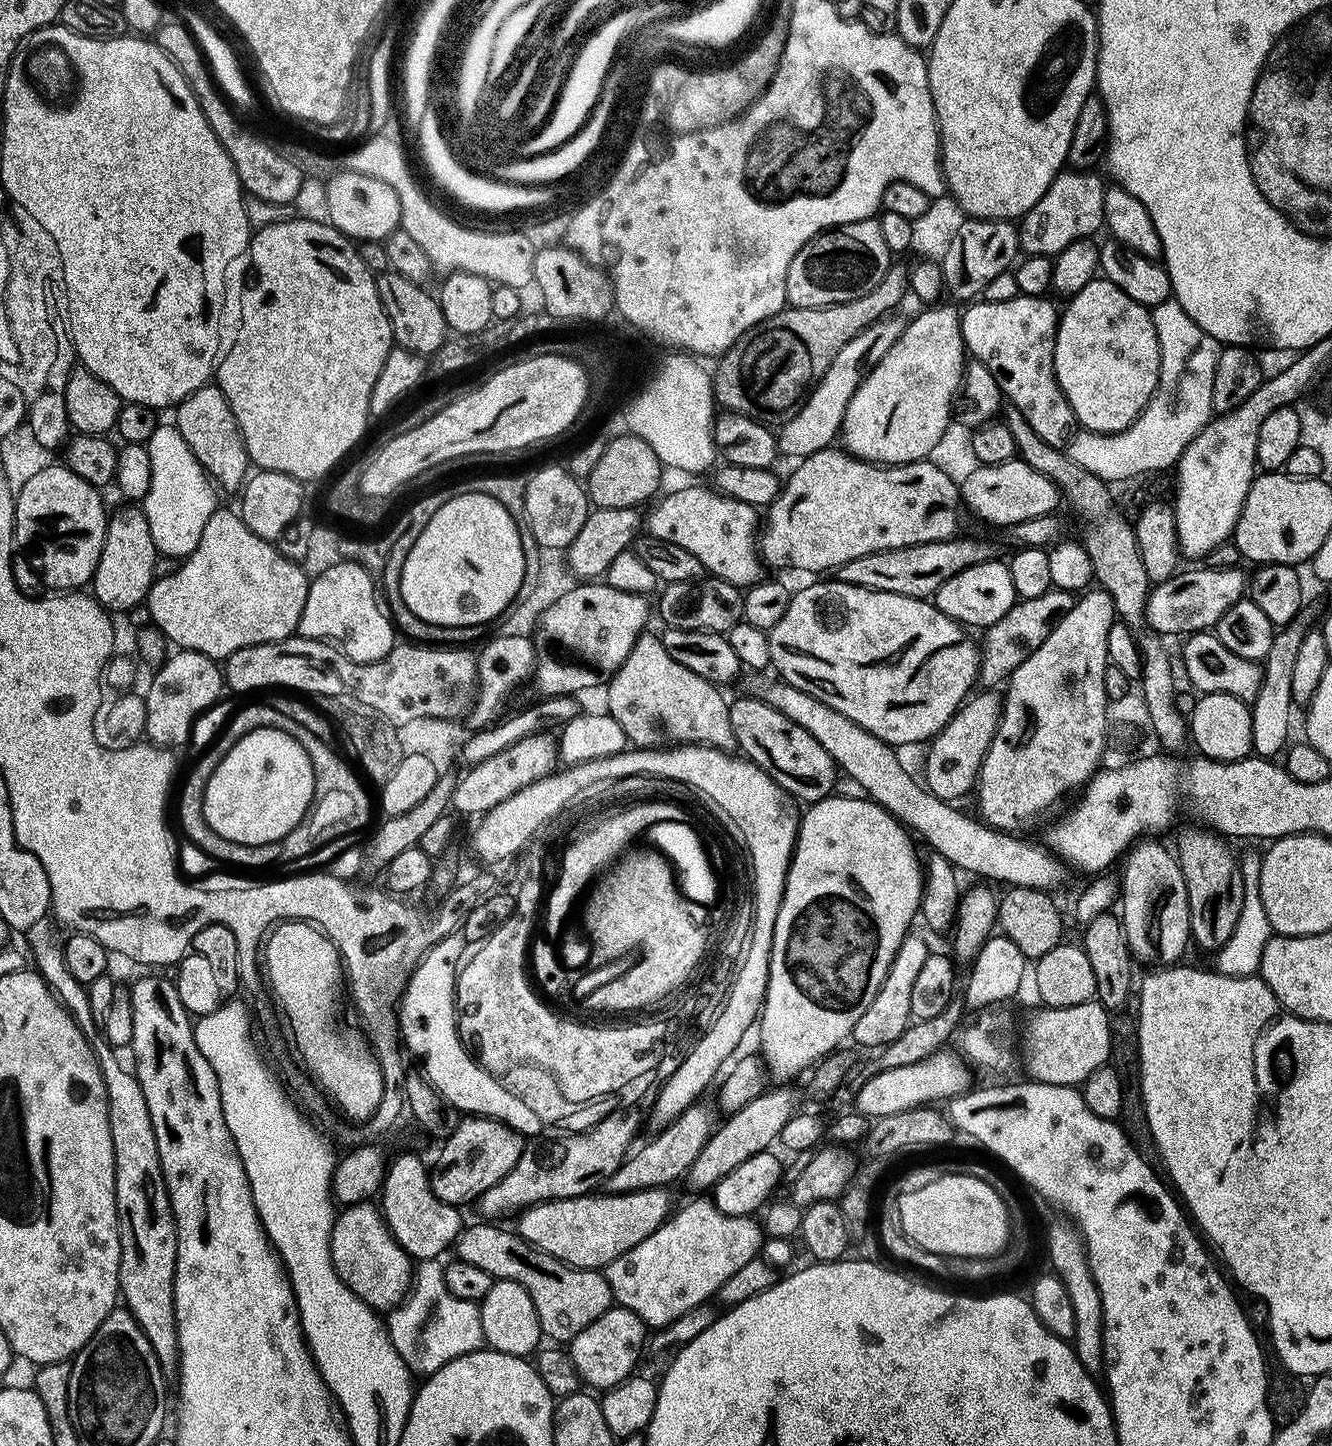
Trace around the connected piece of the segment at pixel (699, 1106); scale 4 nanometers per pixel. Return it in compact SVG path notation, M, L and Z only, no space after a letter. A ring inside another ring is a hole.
M701 1098L693 1102L689 1108L674 1122L655 1133L649 1144L641 1143L625 1160L610 1178L606 1178L603 1191L610 1192L637 1192L647 1188L663 1188L672 1186L676 1179L687 1177L690 1166L694 1166L694 1158L702 1154L702 1146L711 1138L718 1127L718 1108L708 1098ZM640 1148L640 1149L639 1149ZM637 1151L637 1152L636 1152ZM636 1152L636 1153L635 1153Z

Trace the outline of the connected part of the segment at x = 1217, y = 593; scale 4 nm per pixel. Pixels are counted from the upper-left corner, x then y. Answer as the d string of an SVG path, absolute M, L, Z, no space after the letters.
M1192 568L1189 572L1177 571L1175 576L1163 580L1161 584L1152 584L1145 602L1145 625L1151 631L1157 632L1164 638L1169 636L1187 637L1193 632L1207 632L1215 629L1216 624L1238 601L1245 599L1246 589L1250 580L1240 568Z

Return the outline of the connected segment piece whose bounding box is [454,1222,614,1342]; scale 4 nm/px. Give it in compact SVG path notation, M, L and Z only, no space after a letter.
M496 1222L479 1223L469 1223L461 1228L460 1236L454 1245L455 1259L462 1263L470 1263L471 1266L478 1266L479 1269L486 1271L497 1280L518 1282L518 1286L522 1286L526 1290L526 1294L530 1294L530 1298L534 1302L534 1310L538 1314L541 1333L547 1339L548 1336L552 1339L549 1341L571 1342L575 1336L582 1334L582 1330L586 1330L586 1326L590 1326L590 1322L594 1322L594 1318L602 1318L602 1314L606 1314L606 1310L610 1310L614 1306L612 1291L603 1271L570 1266L566 1262L538 1250L533 1244L520 1237L511 1227L500 1228L504 1226Z

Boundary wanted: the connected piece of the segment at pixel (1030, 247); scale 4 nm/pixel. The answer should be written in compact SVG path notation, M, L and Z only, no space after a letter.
M1065 170L1050 182L1046 194L1038 198L1038 202L1019 221L1020 250L1024 256L1051 256L1055 258L1066 250L1071 243L1095 237L1095 232L1105 227L1103 216L1103 196L1106 180L1092 170Z

